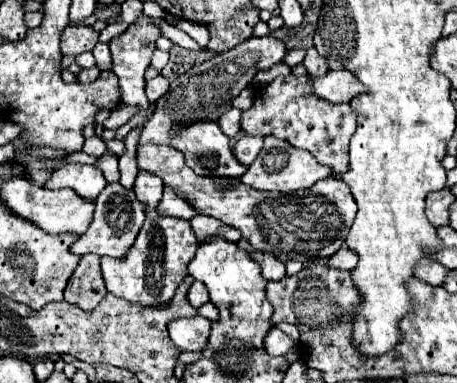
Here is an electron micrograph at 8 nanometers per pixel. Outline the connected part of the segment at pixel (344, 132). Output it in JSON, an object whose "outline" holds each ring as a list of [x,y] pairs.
{"outline":[[[277,76],[267,88],[263,86],[253,106],[243,112],[241,128],[249,136],[275,136],[287,140],[295,148],[309,150],[321,166],[329,166],[333,176],[349,170],[349,140],[357,128],[357,114],[349,104],[329,104],[313,94],[309,76]]]}

